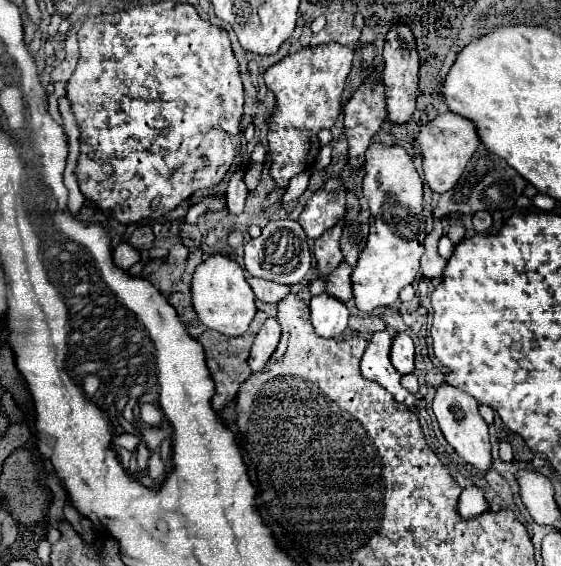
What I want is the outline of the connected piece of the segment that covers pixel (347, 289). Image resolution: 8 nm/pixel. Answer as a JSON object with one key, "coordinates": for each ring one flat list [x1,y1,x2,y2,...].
{"coordinates":[[341,263,339,269,335,273,331,273,329,277,319,277,315,281,311,281,309,285,309,291,311,295,321,295,321,293,327,293,331,297,337,297,339,301,347,303,353,293,351,293,351,281,349,281,349,273,351,273,351,267]]}

